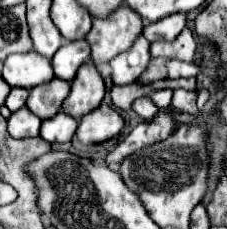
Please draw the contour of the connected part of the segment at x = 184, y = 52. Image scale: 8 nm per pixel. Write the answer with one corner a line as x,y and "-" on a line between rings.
185,28
173,42
153,42
151,44
151,54
181,58
185,62
193,62
195,50
197,50
197,40
189,28

